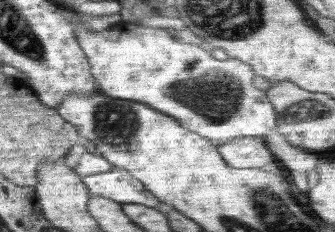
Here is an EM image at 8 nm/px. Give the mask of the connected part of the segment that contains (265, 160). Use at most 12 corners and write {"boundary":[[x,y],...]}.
{"boundary":[[258,137],[217,147],[236,169],[264,167],[274,159]]}

